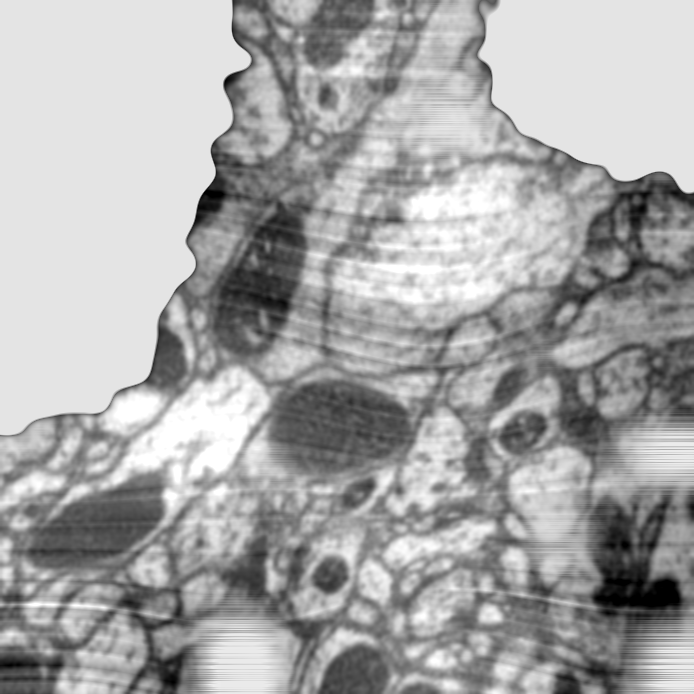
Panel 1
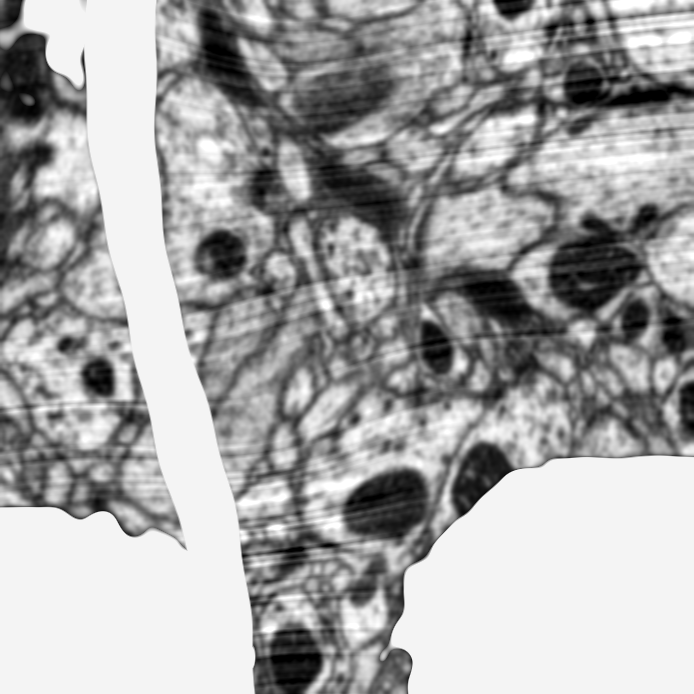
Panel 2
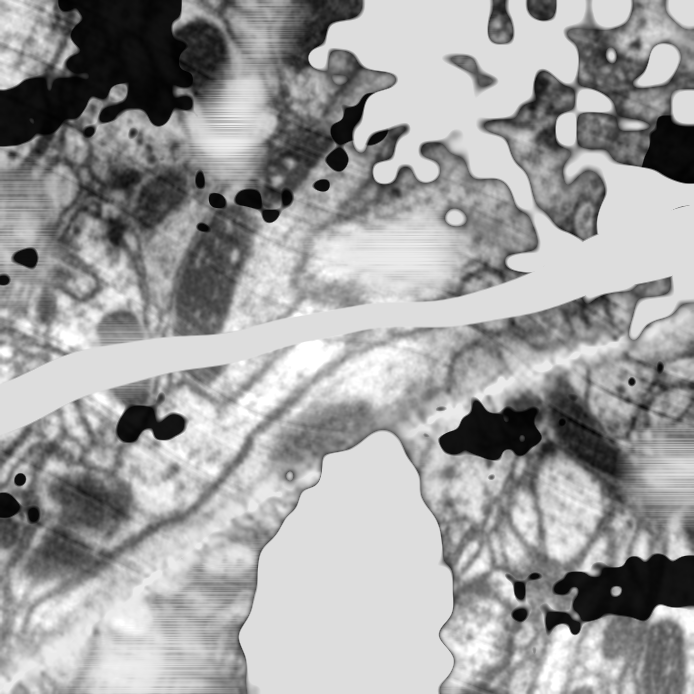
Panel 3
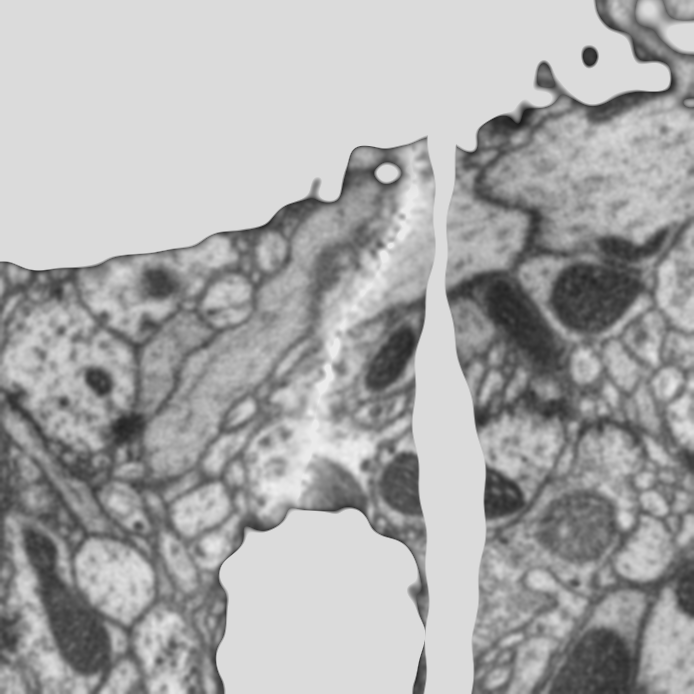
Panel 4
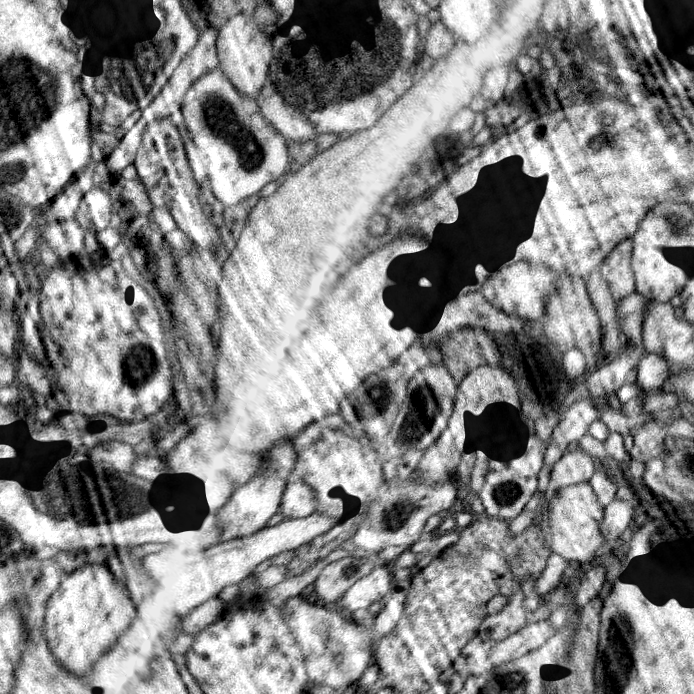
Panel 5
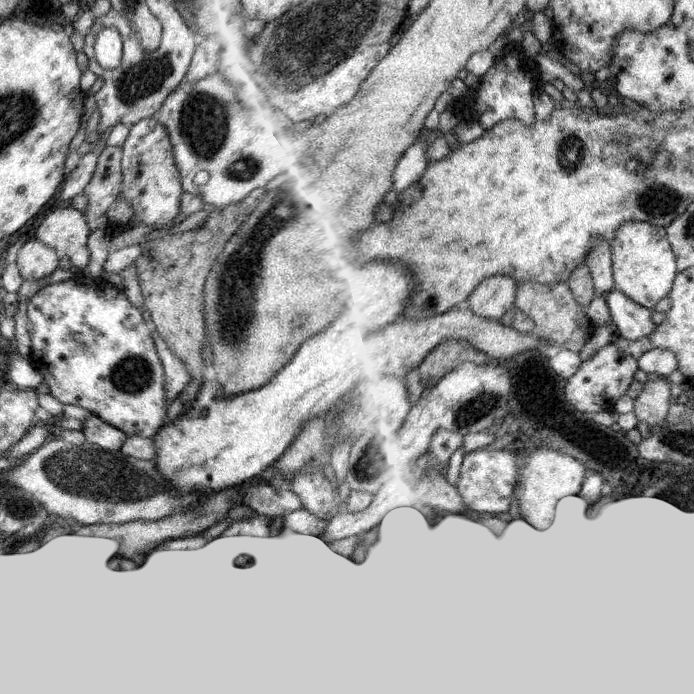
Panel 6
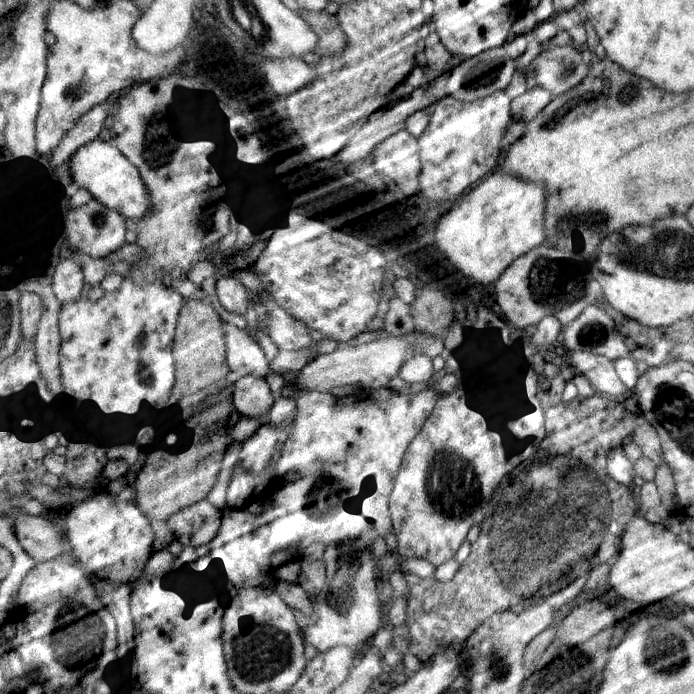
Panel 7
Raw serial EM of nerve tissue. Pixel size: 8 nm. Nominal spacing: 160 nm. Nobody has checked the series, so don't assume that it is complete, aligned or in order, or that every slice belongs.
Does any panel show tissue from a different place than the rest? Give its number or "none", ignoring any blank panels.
none

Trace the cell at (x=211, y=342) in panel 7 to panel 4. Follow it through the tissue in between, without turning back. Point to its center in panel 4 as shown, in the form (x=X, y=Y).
(x=162, y=354)

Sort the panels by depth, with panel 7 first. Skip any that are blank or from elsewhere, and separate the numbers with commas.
7, 2, 4, 5, 6, 3, 1

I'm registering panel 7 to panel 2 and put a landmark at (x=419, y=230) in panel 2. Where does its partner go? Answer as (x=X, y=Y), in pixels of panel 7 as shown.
(x=410, y=237)

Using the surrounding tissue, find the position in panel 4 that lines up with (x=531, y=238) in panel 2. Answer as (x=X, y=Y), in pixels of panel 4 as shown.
(x=542, y=237)

